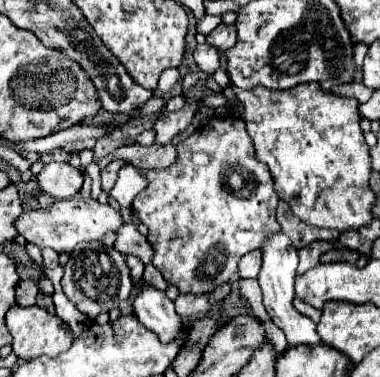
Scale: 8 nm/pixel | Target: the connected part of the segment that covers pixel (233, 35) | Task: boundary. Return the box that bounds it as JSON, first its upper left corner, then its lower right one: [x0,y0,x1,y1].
[207,23,237,51]

